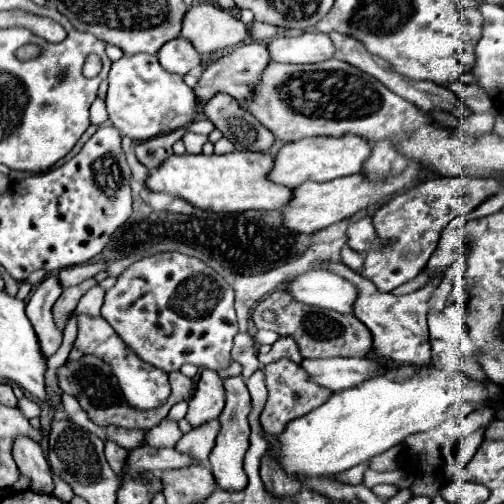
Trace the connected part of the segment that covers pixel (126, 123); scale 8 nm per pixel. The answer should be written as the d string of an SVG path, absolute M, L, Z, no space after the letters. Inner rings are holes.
M152 54L122 56L112 64L108 82L110 86L106 94L106 106L110 122L120 130L122 136L146 140L156 134L166 134L176 128L190 126L194 122L198 104L192 88L184 84L182 76L166 72L158 58ZM164 120L168 120L168 124L164 124Z

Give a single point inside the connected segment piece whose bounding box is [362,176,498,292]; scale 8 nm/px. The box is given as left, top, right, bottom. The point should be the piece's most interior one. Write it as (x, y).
(412, 222)

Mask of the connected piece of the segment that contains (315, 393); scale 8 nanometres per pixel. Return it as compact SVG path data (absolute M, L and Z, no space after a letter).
M286 358L264 366L264 372L266 372L266 386L268 386L268 402L260 414L260 424L262 424L264 432L268 432L268 434L276 434L276 436L282 434L290 420L296 420L300 416L316 410L334 394L332 390L312 382L308 372L300 364L286 360Z

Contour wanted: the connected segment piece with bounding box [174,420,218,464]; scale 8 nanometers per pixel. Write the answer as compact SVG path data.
M212 420L200 428L192 428L188 434L184 434L178 444L174 446L178 452L188 454L200 464L208 464L208 456L214 448L214 438L218 434L218 420Z

